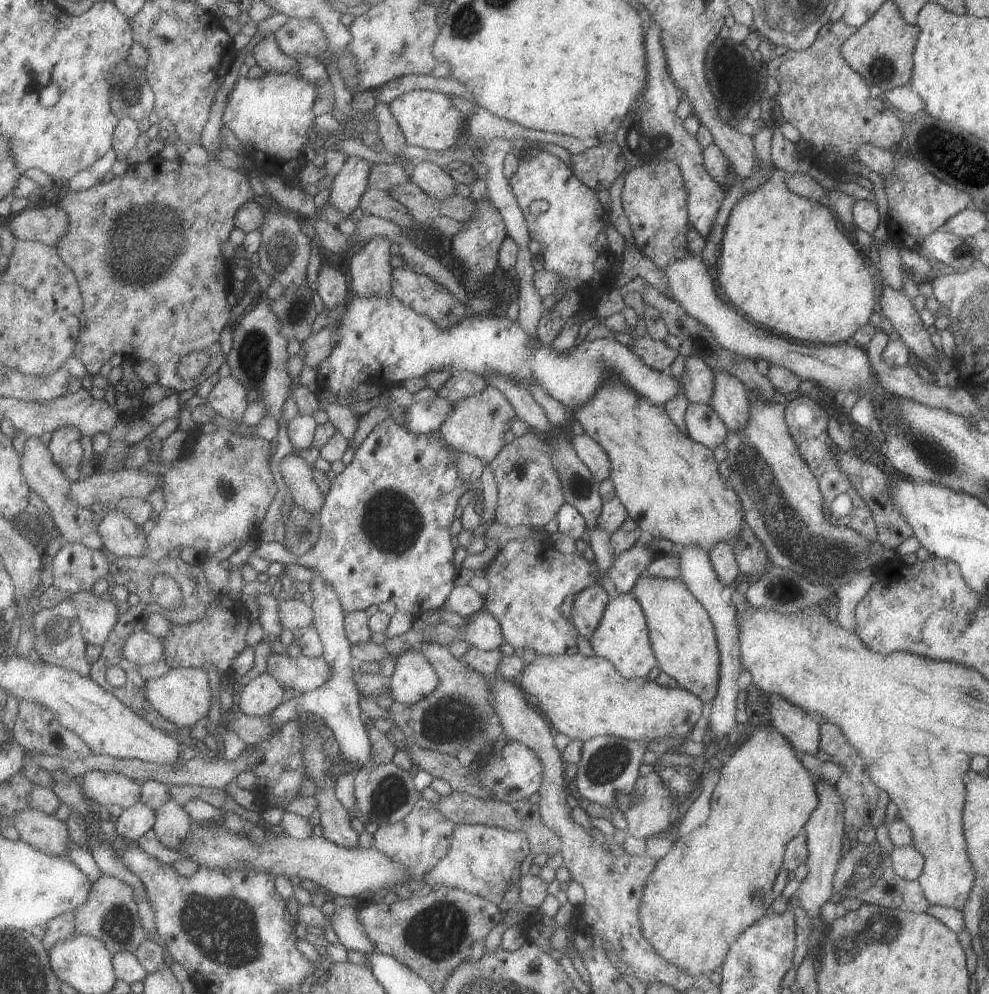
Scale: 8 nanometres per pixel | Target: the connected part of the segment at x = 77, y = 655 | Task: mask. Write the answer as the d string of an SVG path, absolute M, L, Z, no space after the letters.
M61 601L50 608L37 608L32 620L36 634L36 652L43 661L53 663L89 676L87 663L87 639L85 638L79 616L80 610L75 601Z

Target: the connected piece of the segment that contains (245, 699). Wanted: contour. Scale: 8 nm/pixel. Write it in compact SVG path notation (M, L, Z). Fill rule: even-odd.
M269 671L261 673L243 686L240 710L254 717L271 715L286 700L287 690Z

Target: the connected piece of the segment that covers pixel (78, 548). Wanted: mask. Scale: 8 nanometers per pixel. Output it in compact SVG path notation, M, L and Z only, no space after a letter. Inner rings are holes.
M62 543L53 561L53 586L70 593L91 591L97 580L110 580L110 568L105 549L92 549L85 543Z

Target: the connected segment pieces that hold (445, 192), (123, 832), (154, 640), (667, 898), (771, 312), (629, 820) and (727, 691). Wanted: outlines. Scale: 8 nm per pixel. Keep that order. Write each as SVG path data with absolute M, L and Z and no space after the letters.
M423 161L413 169L411 178L427 194L444 201L457 195L457 181L435 162Z
M140 802L125 809L118 817L116 827L121 837L131 842L137 841L143 834L147 834L156 823L156 811Z
M145 630L129 635L122 644L122 653L139 667L166 658L160 637Z
M760 727L756 729L752 735L734 752L734 754L727 759L727 763L719 770L720 777L714 786L711 793L710 813L705 819L705 822L701 826L695 827L687 836L677 837L676 841L672 842L670 850L659 859L654 866L654 869L650 872L650 875L645 881L643 890L640 894L639 901L639 922L640 927L645 937L645 940L651 944L655 949L655 952L664 958L669 964L681 969L689 976L697 976L698 974L709 975L714 970L719 970L723 964L725 955L732 946L736 938L751 926L754 922L757 922L763 915L769 911L774 894L771 891L773 886L773 880L777 876L777 872L782 868L782 860L784 857L784 850L786 844L801 830L803 830L804 824L807 822L812 810L818 805L818 796L814 787L812 775L804 768L799 758L795 757L792 746L788 740L774 728L771 728L770 732L767 727Z
M774 169L770 174L769 180L764 182L760 187L752 191L745 191L744 195L735 203L735 206L729 213L727 224L722 238L722 249L718 258L718 276L717 280L725 293L725 296L740 310L745 318L751 320L754 324L760 324L767 332L773 330L777 334L783 334L791 340L799 340L804 344L811 345L832 345L837 342L845 342L853 336L857 328L867 324L869 316L873 312L873 279L872 271L869 266L865 266L861 254L857 252L857 248L853 246L855 243L850 236L846 236L839 229L835 218L831 216L830 210L818 201L812 201L799 195L790 193L786 189L784 179L786 172L781 169Z
M641 771L633 786L637 801L623 811L627 834L647 838L661 833L669 821L669 808L678 805L655 771Z
M679 544L673 545L673 553L678 556L680 564L680 578L689 592L701 603L707 611L711 624L714 628L717 650L719 655L718 681L715 696L706 708L709 717L708 726L717 736L725 736L735 729L735 697L737 696L737 676L743 669L740 664L738 620L736 619L736 609L731 601L731 594L735 585L725 586L721 584L715 571L711 568L708 554L699 547L686 547Z

